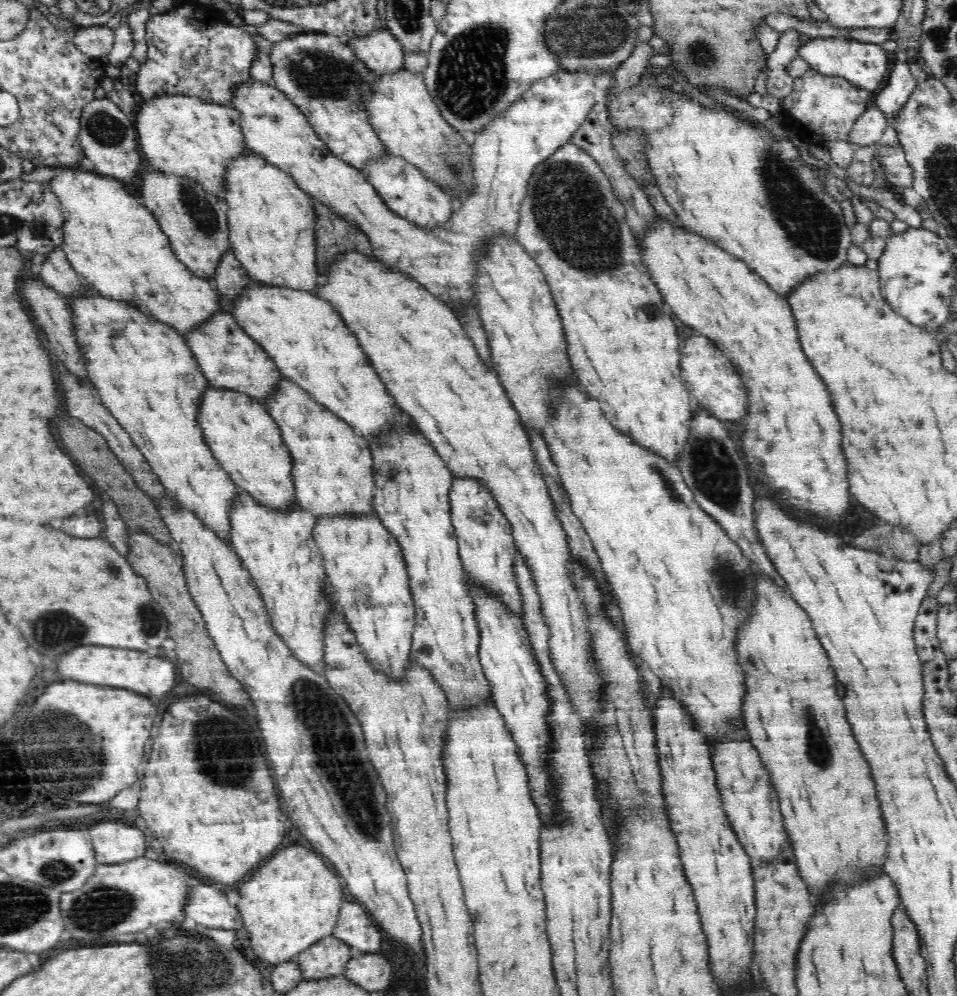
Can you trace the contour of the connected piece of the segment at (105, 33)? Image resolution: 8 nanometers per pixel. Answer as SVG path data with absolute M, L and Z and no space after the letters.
M107 25L83 26L76 32L73 42L88 59L105 59L114 50L116 32Z

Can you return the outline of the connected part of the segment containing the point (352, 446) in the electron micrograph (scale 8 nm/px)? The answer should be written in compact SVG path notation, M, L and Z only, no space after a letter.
M284 378L279 392L265 404L282 429L294 459L298 504L315 519L360 520L376 516L374 453L367 440L355 435L347 422L330 414L299 386Z

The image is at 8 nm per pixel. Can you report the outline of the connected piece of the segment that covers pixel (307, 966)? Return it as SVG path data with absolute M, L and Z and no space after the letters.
M333 935L314 944L297 956L298 969L303 980L328 980L345 974L354 952Z

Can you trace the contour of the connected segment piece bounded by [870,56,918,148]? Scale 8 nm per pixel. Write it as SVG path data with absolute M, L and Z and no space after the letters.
M899 56L898 62L896 62L892 72L890 72L886 86L870 101L871 105L875 106L884 115L888 130L894 128L892 132L894 132L896 138L894 138L894 142L890 142L889 146L891 148L901 146L896 127L898 118L900 118L906 102L909 101L917 86L918 81L910 73L910 67L908 67L908 64L903 63Z

